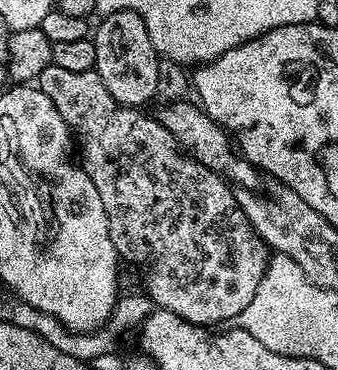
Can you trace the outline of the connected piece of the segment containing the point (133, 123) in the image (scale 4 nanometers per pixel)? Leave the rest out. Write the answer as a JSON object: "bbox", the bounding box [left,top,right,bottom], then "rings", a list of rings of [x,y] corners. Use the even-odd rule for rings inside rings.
{"bbox":[36,63,268,326],"rings":[[[53,63],[38,76],[36,86],[44,94],[48,94],[48,98],[52,98],[52,106],[56,106],[56,110],[60,110],[60,118],[64,118],[64,122],[76,137],[77,151],[78,148],[82,151],[80,163],[88,174],[88,178],[92,178],[92,186],[96,186],[96,190],[100,193],[100,202],[104,202],[104,214],[108,214],[108,234],[112,234],[112,246],[116,246],[119,257],[123,261],[131,260],[134,264],[154,264],[150,268],[150,273],[146,276],[145,295],[149,296],[161,311],[176,314],[182,320],[187,320],[193,324],[222,326],[225,325],[222,324],[225,320],[230,320],[233,316],[235,318],[241,317],[242,311],[252,302],[252,298],[262,281],[262,275],[266,273],[268,247],[249,224],[248,218],[245,217],[245,207],[242,204],[238,205],[238,200],[234,197],[235,189],[222,177],[203,166],[199,160],[194,159],[189,154],[184,154],[173,134],[153,115],[145,116],[145,111],[128,108],[126,105],[116,102],[116,98],[112,98],[112,94],[108,94],[108,86],[104,86],[104,82],[97,72],[91,70],[77,73],[64,70],[63,67]]]}

